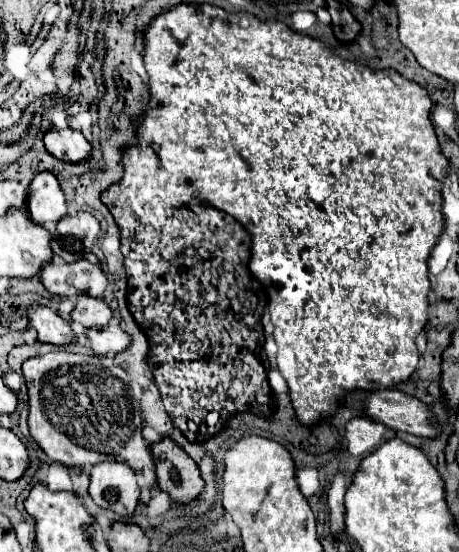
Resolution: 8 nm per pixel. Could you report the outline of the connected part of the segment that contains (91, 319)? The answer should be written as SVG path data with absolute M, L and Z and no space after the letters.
M79 295L71 311L71 319L83 327L105 327L111 321L111 309L103 299L91 299L89 295Z

